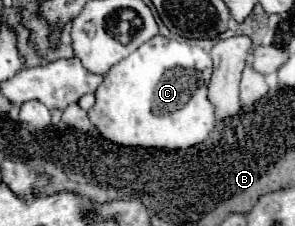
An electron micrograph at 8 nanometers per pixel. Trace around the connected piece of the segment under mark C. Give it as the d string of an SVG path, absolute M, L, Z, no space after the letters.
M154 36L118 66L110 68L96 90L96 104L88 110L98 132L122 146L182 150L202 144L216 118L208 100L212 58L194 44Z

